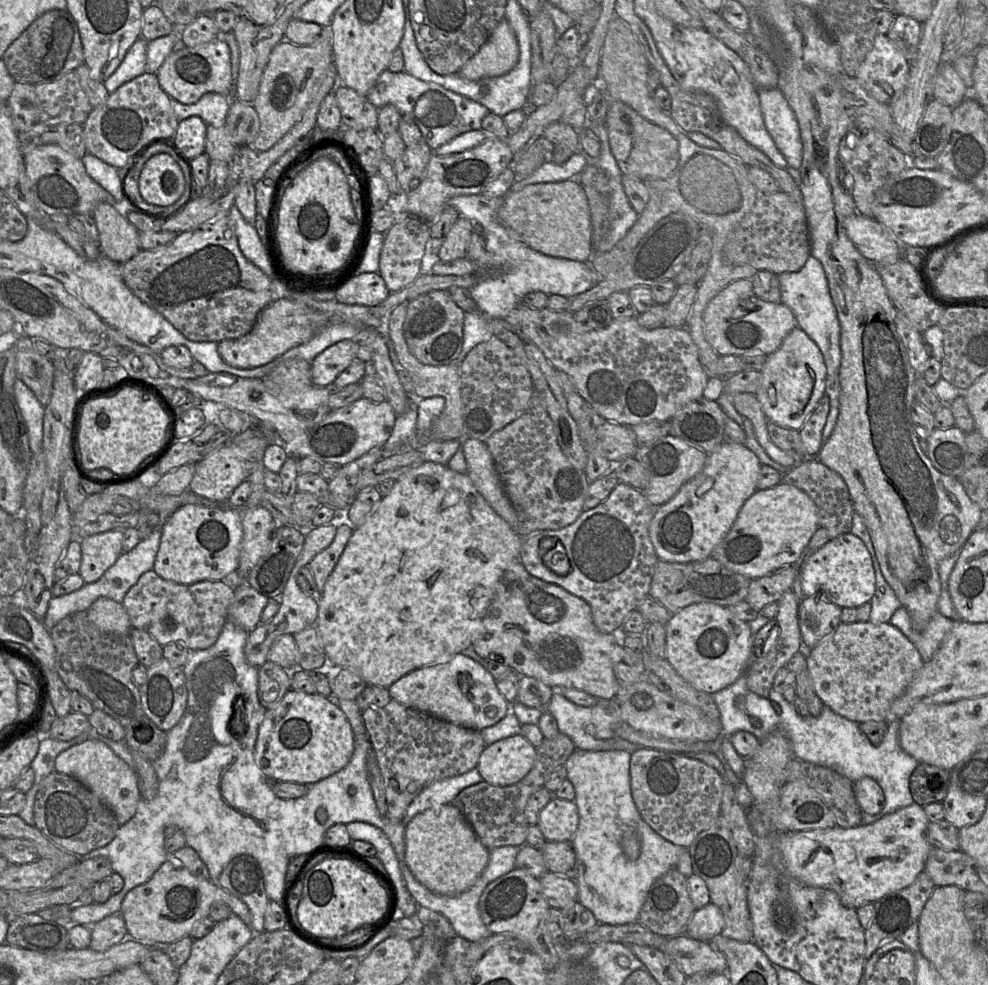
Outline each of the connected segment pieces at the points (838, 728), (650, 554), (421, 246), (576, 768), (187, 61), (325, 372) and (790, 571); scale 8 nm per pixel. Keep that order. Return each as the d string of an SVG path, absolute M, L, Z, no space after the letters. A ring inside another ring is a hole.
M746 673L711 696L720 713L724 737L729 738L738 731L746 731L762 741L771 732L782 730L790 741L794 758L832 769L852 782L864 777L873 778L883 790L885 806L876 815L863 813L860 825L870 825L898 809L915 803L910 792L910 776L919 762L904 752L899 745L900 720L887 721L888 730L882 743L874 746L861 732L858 723L838 715L825 705L819 716L802 717L781 693L771 690L767 697L762 697L751 692L747 688ZM737 696L745 697L744 711L734 705Z
M619 482L603 502L583 511L570 525L558 530L536 531L523 537L520 562L530 575L585 600L600 632L619 633L628 614L648 597L659 561L648 532L655 509L642 491ZM549 537L562 543L570 561L570 571L564 576L546 567L539 555L540 541Z
M398 214L398 219L385 233L378 273L390 293L398 292L409 286L422 273L425 246L430 237L429 226L429 223L411 214Z
M576 749L574 753L568 758L564 767L567 771L567 780L569 780L575 789L575 799L574 802L578 807L579 814L579 824L578 829L570 841L575 855L576 855L576 864L578 875L575 881L578 888L578 902L580 902L584 907L589 909L594 916L596 917L599 924L607 924L607 925L624 925L629 923L634 923L638 921L640 910L646 900L648 891L651 885L660 877L662 877L665 873L673 868L677 868L680 873L682 873L686 878L693 875L692 869L692 861L688 849L685 849L681 846L674 845L673 843L665 840L660 835L658 835L651 827L645 823L645 821L641 818L632 798L631 794L631 784L630 784L630 759L631 753L627 751L587 751L587 750L578 750ZM628 829L634 829L640 839L641 843L641 852L640 856L635 861L630 861L624 855L622 847L621 847L621 839L624 833Z
M221 36L206 44L171 52L156 74L169 97L183 104L196 103L206 93L226 94L231 98L231 52Z
M342 340L315 357L311 362L312 385L331 387L338 375L356 358L359 346L352 340Z
M790 565L758 579L753 579L744 601L760 614L762 608L767 604L778 602L786 591L792 590L795 577L795 567Z

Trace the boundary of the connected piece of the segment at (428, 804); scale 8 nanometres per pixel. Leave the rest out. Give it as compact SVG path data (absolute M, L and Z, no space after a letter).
M475 767L464 774L432 783L411 802L401 823L406 826L419 813L445 804L452 804L453 799L462 790L481 781L483 779Z

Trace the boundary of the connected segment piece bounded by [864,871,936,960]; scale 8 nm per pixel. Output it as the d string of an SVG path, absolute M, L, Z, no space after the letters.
M922 871L909 886L887 894L874 902L874 916L870 925L864 931L866 960L872 956L882 943L899 940L900 936L907 928L918 921L921 912L935 887L931 878Z

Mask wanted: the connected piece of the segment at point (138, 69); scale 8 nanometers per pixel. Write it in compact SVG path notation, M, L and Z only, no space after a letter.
M140 37L127 51L117 70L104 82L111 94L120 86L146 72L148 41Z

